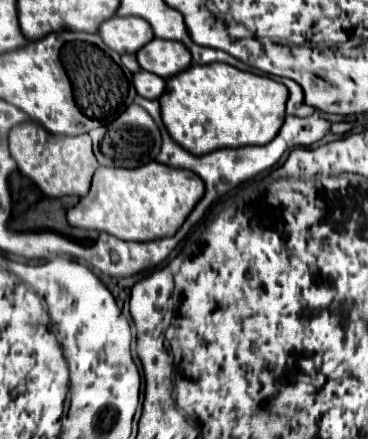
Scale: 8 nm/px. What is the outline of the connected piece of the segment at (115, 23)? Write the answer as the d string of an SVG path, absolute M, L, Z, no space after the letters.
M110 17L104 21L98 29L98 35L104 39L104 43L122 53L136 53L142 45L154 39L154 33L148 25L148 21L140 17Z

